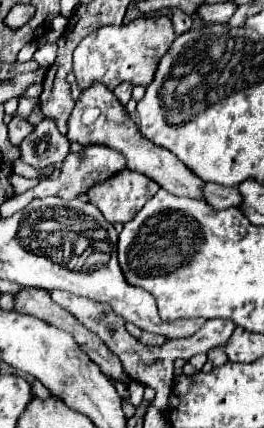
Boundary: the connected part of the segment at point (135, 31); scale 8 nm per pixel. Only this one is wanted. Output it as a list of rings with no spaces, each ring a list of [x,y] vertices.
[[[148,16],[136,18],[130,24],[122,26],[104,26],[90,36],[86,36],[78,48],[74,50],[74,76],[80,90],[86,90],[94,82],[102,82],[108,90],[114,90],[122,82],[130,82],[134,86],[150,86],[154,80],[154,70],[158,66],[158,58],[170,50],[176,34],[172,28],[172,20],[168,16]]]

